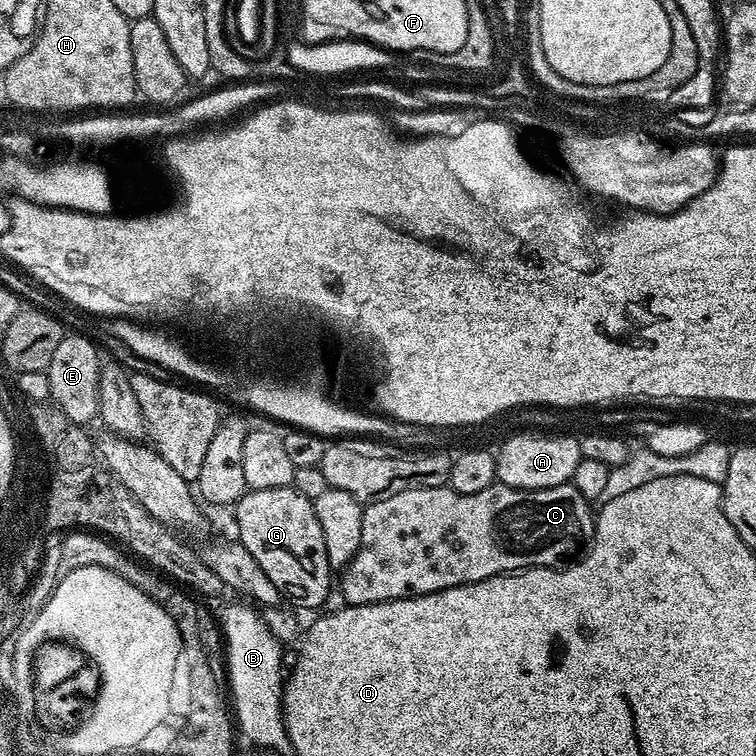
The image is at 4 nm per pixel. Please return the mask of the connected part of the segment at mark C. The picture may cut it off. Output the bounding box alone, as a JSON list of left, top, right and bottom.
[338,482,595,605]

